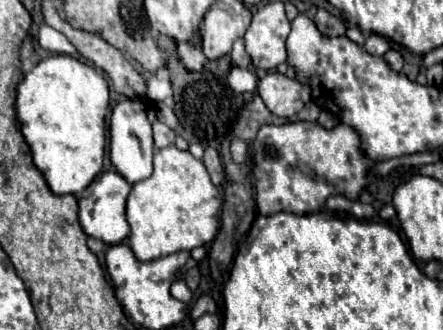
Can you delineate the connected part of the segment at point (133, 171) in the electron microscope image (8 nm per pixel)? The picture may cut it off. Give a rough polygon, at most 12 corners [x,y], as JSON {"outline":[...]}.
{"outline":[[147,98],[110,117],[110,161],[130,185],[153,172]]}

